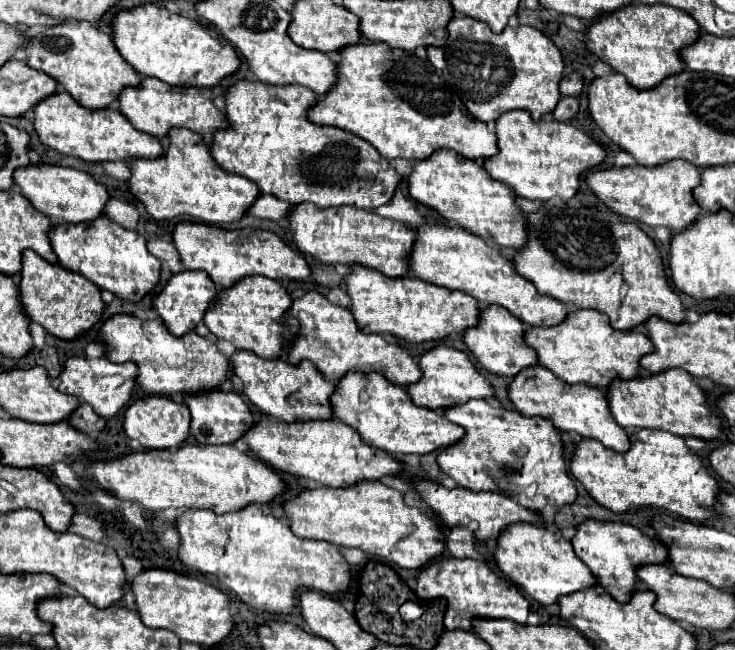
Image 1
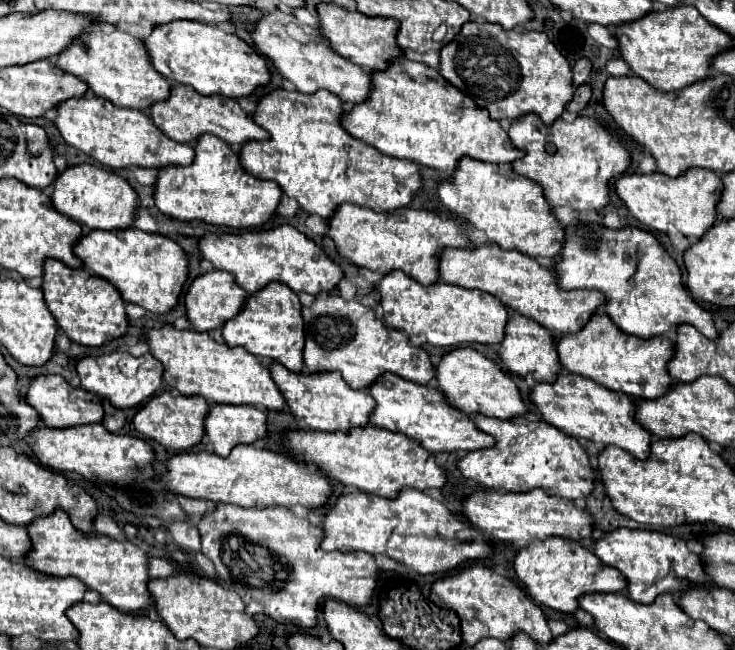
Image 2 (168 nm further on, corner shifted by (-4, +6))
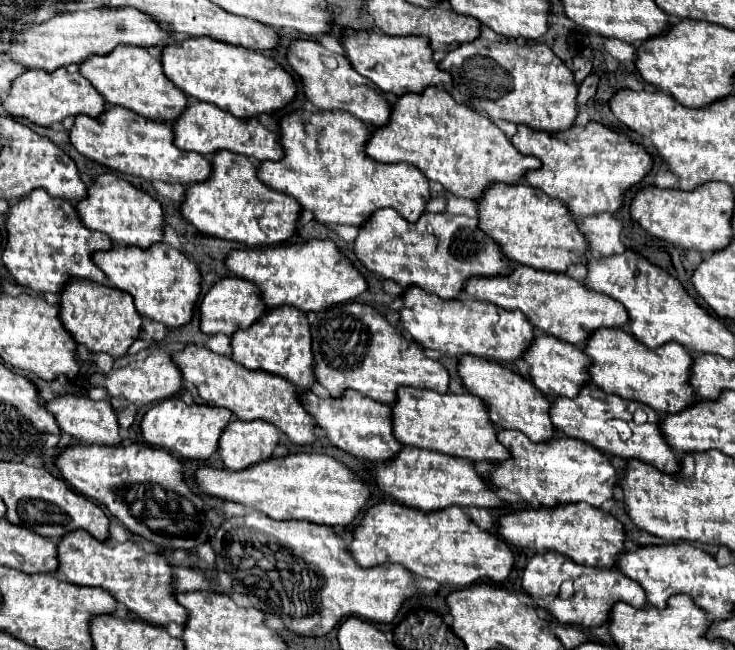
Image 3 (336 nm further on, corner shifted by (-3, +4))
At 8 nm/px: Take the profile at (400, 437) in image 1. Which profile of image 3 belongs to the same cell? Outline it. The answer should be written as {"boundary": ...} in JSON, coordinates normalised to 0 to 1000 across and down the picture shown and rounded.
{"boundary":[[[543,595],[540,614],[532,623],[535,669],[543,682],[600,694],[605,700],[641,709],[687,709],[693,694],[676,678],[673,657],[665,651],[657,617],[641,605],[595,605],[567,595]]]}

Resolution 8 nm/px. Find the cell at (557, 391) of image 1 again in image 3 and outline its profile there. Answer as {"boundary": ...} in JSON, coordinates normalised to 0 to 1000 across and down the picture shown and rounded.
{"boundary":[[[799,589],[790,595],[788,608],[782,614],[758,611],[750,620],[747,638],[758,660],[763,660],[771,672],[790,675],[807,688],[812,688],[818,697],[839,700],[848,706],[869,706],[875,712],[883,712],[899,725],[921,725],[924,706],[913,694],[913,688],[905,682],[899,663],[897,663],[897,638],[888,632],[888,648],[880,651],[861,651],[861,635],[867,629],[875,629],[878,623],[869,617],[856,617],[842,608],[829,608],[812,598],[810,592]]]}

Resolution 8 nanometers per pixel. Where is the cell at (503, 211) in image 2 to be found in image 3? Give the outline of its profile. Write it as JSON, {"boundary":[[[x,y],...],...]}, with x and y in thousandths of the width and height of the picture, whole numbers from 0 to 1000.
{"boundary":[[[671,282],[649,309],[652,349],[679,377],[690,398],[739,417],[769,420],[777,405],[790,405],[799,371],[774,331],[769,312],[712,282]]]}

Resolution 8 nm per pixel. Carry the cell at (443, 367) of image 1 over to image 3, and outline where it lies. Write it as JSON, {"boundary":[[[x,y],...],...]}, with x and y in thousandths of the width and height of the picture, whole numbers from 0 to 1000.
{"boundary":[[[630,546],[624,552],[622,574],[633,598],[660,620],[665,645],[676,660],[712,663],[714,669],[720,669],[722,678],[741,678],[752,672],[752,654],[747,645],[747,617],[725,595],[720,583],[712,583],[695,568],[649,546]]]}

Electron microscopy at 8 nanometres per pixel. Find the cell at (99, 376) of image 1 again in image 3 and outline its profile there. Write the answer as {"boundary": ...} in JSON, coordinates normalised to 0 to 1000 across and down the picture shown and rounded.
{"boundary":[[[211,537],[211,540],[189,540],[184,546],[167,546],[156,552],[154,568],[148,574],[129,574],[121,580],[124,595],[137,595],[146,602],[148,611],[170,611],[176,620],[195,626],[211,617],[227,614],[246,598],[246,574],[230,549],[230,540]]]}

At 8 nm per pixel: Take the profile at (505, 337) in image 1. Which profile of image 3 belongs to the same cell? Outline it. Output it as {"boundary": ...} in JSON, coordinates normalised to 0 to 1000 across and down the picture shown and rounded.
{"boundary":[[[731,512],[725,518],[722,531],[712,540],[712,555],[720,558],[720,583],[725,586],[725,592],[736,605],[750,611],[782,611],[788,598],[801,586],[799,565],[804,555],[799,546],[793,546],[790,534],[763,525],[744,512]]]}

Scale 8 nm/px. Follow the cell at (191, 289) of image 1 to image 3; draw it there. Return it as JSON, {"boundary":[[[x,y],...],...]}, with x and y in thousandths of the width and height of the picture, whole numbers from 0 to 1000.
{"boundary":[[[301,426],[295,435],[287,438],[287,445],[279,451],[273,463],[271,503],[282,515],[293,515],[293,512],[314,515],[322,506],[333,506],[344,500],[358,485],[361,475],[363,469],[355,463],[352,448],[350,442],[344,442],[344,435],[325,429],[325,426]]]}

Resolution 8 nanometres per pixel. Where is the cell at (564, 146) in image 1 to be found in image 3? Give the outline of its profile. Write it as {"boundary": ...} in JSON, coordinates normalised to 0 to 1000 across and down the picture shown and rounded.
{"boundary":[[[810,186],[780,192],[766,205],[744,205],[722,198],[720,192],[706,192],[695,220],[703,232],[728,238],[736,248],[733,260],[714,266],[714,278],[722,288],[741,294],[747,303],[763,306],[780,334],[839,325],[848,312],[850,291],[869,282],[888,254],[883,235],[872,223]]]}

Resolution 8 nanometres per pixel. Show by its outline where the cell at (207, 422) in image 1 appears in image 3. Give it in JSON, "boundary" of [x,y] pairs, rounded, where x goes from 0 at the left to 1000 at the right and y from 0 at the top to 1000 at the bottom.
{"boundary":[[[314,645],[298,675],[298,703],[309,722],[325,725],[371,700],[380,682],[380,663],[355,645]]]}

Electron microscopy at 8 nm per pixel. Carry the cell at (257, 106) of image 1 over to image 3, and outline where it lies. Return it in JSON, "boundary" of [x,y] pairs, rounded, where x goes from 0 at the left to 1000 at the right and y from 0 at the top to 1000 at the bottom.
{"boundary":[[[399,171],[382,180],[380,186],[380,220],[388,238],[380,248],[358,248],[350,257],[352,275],[404,306],[407,315],[429,331],[434,343],[472,343],[491,346],[507,325],[521,318],[535,318],[546,334],[559,343],[570,337],[584,309],[584,282],[567,257],[556,251],[513,251],[497,238],[497,214],[502,214],[502,198],[494,186],[486,186],[472,171]]]}

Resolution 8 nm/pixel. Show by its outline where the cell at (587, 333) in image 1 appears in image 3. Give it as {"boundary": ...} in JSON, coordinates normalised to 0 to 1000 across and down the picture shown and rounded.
{"boundary":[[[818,503],[804,512],[793,543],[804,552],[804,589],[823,605],[837,605],[848,614],[878,620],[894,635],[921,635],[943,620],[943,598],[937,595],[937,565],[943,552],[924,528],[905,528],[894,537],[880,537],[850,506]]]}

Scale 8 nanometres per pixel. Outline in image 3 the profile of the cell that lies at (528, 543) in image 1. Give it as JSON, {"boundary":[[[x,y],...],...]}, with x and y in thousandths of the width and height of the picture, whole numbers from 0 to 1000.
{"boundary":[[[755,848],[731,851],[720,860],[712,878],[712,906],[722,915],[728,931],[744,937],[761,958],[790,965],[812,965],[823,958],[831,931],[839,925],[850,925],[861,934],[880,931],[872,903],[861,891],[845,885],[839,875],[788,869],[780,860]]]}

